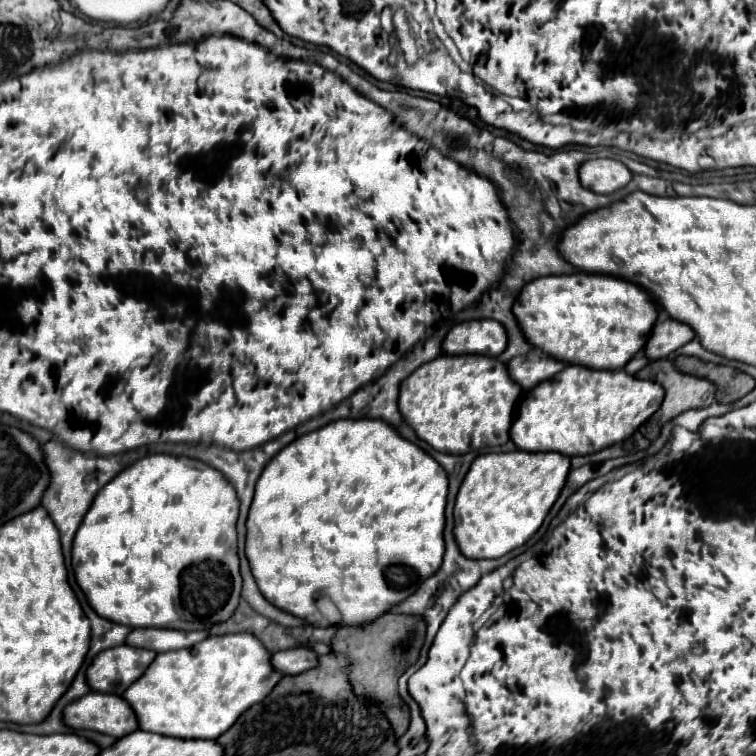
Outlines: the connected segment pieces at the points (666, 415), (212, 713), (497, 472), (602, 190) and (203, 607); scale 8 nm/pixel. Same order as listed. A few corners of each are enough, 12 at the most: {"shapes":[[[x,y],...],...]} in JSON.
{"shapes":[[[667,360],[637,374],[665,388],[661,408],[639,428],[655,440],[675,416],[715,402],[709,380]],[[249,632],[157,658],[123,694],[143,730],[209,740],[283,674]],[[559,452],[481,454],[455,502],[467,558],[523,546],[557,502]],[[613,158],[587,160],[581,184],[599,194],[627,186],[633,172]],[[153,454],[83,518],[73,570],[119,624],[205,630],[241,600],[239,498]]]}

